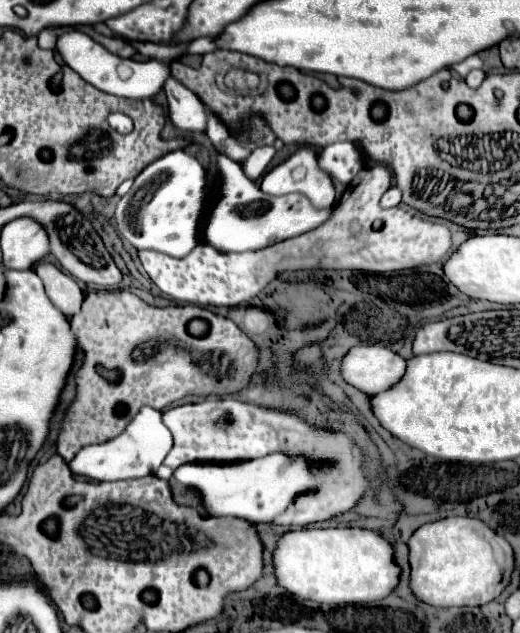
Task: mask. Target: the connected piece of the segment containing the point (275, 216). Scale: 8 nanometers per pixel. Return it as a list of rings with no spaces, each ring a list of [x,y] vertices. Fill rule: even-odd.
[[[219,156],[219,160],[221,164],[217,168],[221,174],[221,198],[211,210],[211,216],[205,228],[205,240],[221,252],[245,252],[245,250],[271,246],[275,242],[293,238],[297,234],[303,234],[321,226],[333,214],[333,208],[315,210],[307,200],[307,196],[303,194],[287,194],[287,196],[263,194],[243,174],[237,162],[233,162],[227,156]]]

